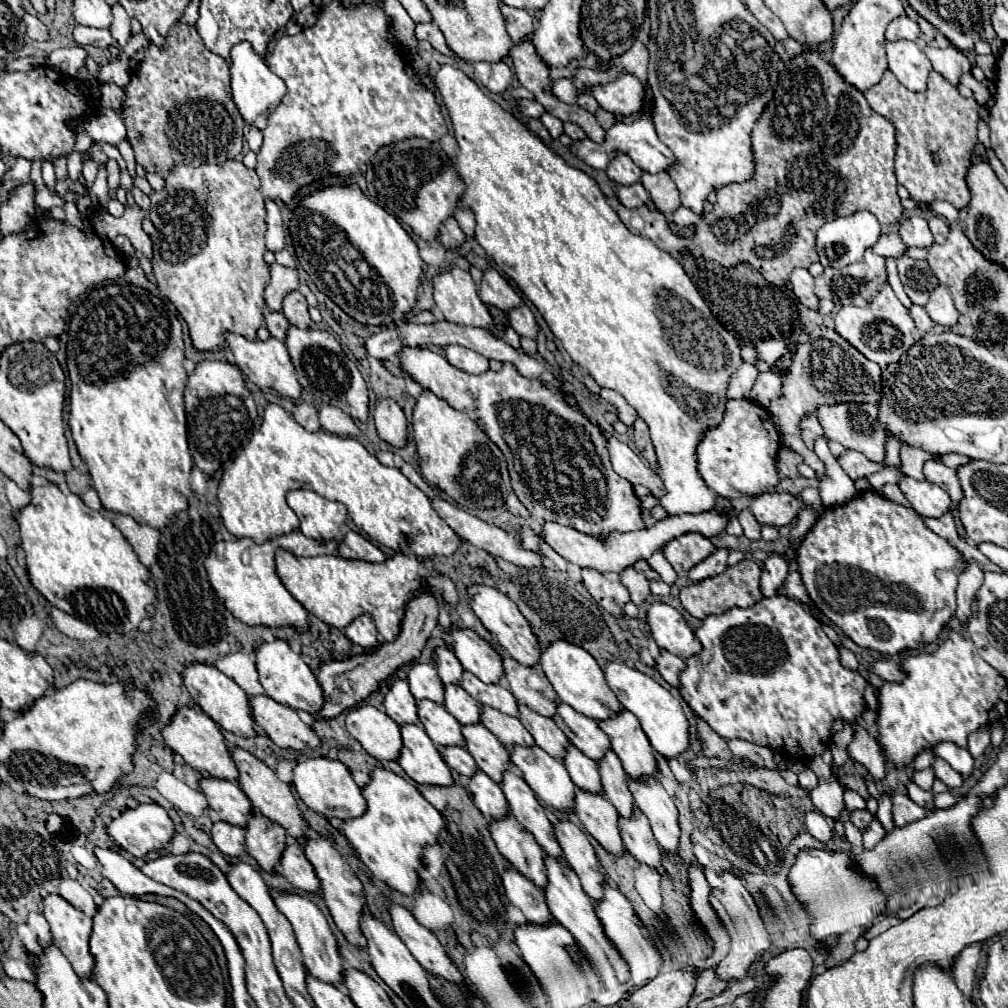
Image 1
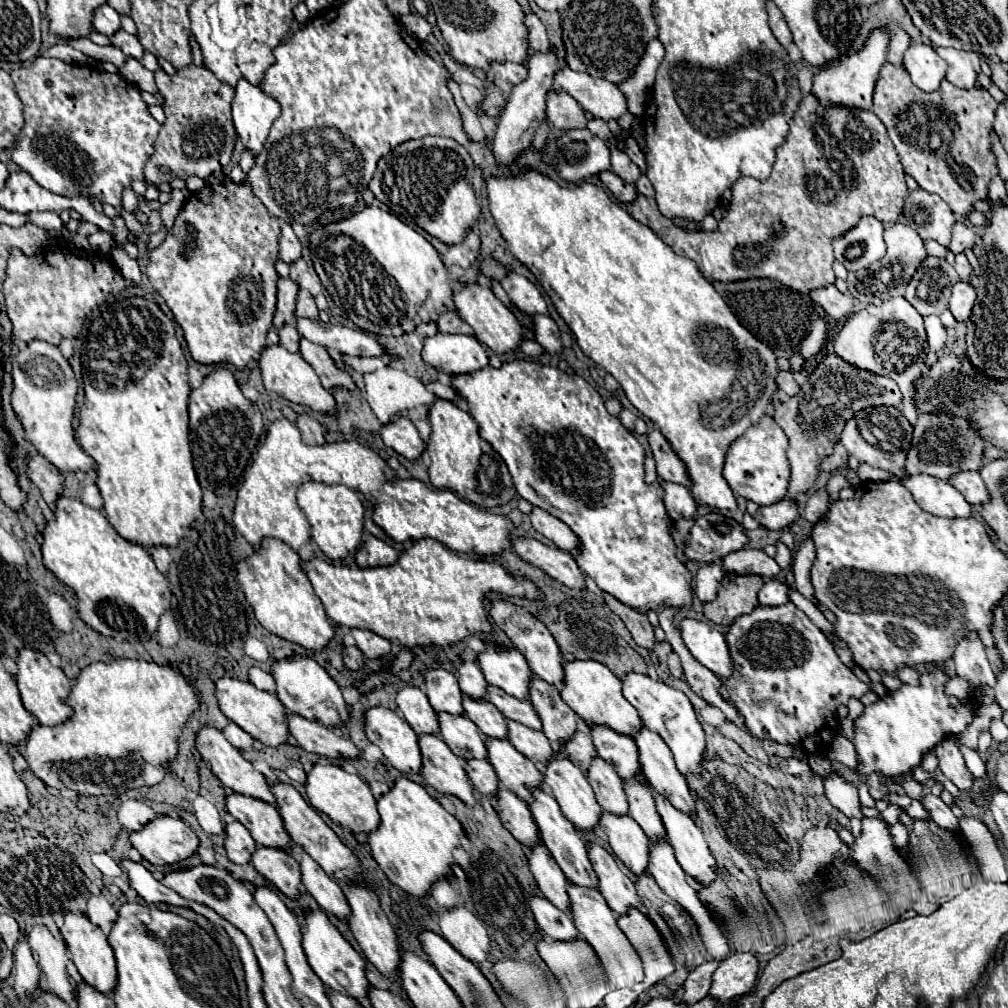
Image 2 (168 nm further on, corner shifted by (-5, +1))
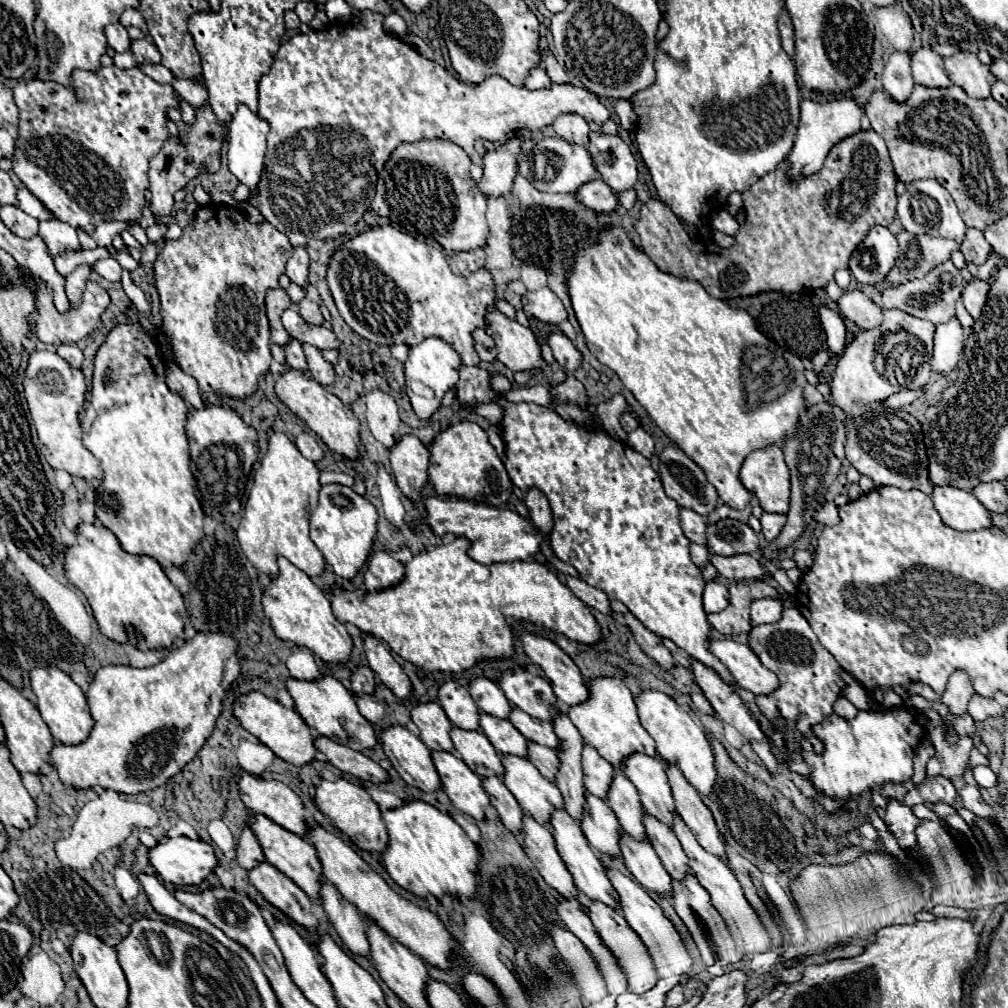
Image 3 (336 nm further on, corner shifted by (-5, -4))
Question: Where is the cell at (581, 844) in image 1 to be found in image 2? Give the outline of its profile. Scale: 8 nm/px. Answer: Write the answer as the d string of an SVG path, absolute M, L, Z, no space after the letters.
M590 844L588 856L590 856L594 870L598 874L598 880L600 880L598 890L602 892L602 896L606 898L608 906L614 912L618 912L622 916L622 914L628 914L628 910L632 910L632 908L640 910L644 906L632 880L626 874L622 874L622 870L618 868L612 854L608 854L598 844Z

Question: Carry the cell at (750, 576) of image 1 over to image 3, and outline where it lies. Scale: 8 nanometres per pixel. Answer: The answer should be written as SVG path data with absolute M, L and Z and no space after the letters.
M736 581L728 585L730 605L716 613L708 615L710 625L722 635L740 635L752 629L750 623L750 605L762 597L776 597L778 591L764 581Z

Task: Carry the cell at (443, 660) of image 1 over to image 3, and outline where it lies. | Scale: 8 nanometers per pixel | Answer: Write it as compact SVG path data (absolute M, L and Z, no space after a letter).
M478 677L478 679L470 681L468 691L470 691L470 695L472 695L472 699L480 711L494 715L494 717L508 719L512 705L508 703L508 699L504 697L502 689L496 683L492 683L486 677Z

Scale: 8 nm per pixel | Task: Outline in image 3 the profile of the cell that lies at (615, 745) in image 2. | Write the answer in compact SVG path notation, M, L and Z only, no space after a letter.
M632 753L624 757L622 773L632 781L632 785L640 793L644 811L648 815L654 815L658 821L672 825L672 815L676 811L662 761L644 753Z

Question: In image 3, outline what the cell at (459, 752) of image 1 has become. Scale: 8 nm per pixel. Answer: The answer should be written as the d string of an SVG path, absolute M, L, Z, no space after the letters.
M496 775L484 777L482 785L484 785L484 791L490 797L492 807L498 811L504 827L510 829L512 833L520 831L520 827L522 827L522 815L524 815L522 807L518 805L518 801L514 799L514 795L506 789L506 785L502 783L502 779L496 777Z

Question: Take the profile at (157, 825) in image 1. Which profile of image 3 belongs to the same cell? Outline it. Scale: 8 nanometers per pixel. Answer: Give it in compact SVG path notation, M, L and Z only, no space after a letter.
M188 837L160 841L148 849L148 859L156 873L174 885L198 885L218 863L208 843Z

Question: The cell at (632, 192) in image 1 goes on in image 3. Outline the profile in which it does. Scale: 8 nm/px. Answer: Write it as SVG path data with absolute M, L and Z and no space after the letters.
M594 179L594 181L584 183L584 185L576 191L576 197L578 197L586 207L590 207L590 209L594 209L594 211L602 211L602 213L614 211L614 209L620 205L616 193L612 191L612 187L610 187L604 179Z

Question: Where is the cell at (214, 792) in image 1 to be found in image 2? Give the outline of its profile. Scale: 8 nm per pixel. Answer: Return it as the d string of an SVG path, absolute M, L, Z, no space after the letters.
M234 792L226 798L226 808L238 822L242 822L250 830L258 846L282 848L286 852L294 850L294 842L274 806Z

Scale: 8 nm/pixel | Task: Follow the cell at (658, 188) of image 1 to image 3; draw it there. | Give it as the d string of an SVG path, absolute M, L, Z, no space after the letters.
M858 131L842 141L838 141L818 173L792 179L788 161L782 161L772 173L758 179L746 193L744 201L744 223L740 223L734 235L734 245L720 249L714 243L696 249L694 241L682 229L682 223L670 213L666 205L658 199L648 199L636 221L636 233L640 237L640 247L648 257L662 269L678 277L696 279L712 297L748 297L762 291L804 291L804 289L824 289L834 281L836 269L846 269L852 251L866 237L872 225L892 225L896 219L896 173L892 169L892 159L888 155L884 139L876 131Z

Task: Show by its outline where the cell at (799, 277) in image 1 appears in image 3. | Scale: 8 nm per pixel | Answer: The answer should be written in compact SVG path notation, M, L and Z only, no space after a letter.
M846 291L838 301L840 313L860 329L872 329L882 323L882 309L862 291Z

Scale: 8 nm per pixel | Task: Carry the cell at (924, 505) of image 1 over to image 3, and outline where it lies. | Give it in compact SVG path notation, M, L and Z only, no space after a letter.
M936 485L932 489L932 503L942 521L956 531L978 531L992 525L984 505L968 491Z

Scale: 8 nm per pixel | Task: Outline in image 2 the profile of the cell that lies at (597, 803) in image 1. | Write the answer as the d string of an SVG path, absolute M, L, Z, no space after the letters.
M604 812L600 828L606 832L610 848L636 876L646 874L650 860L650 840L630 816L612 816Z

